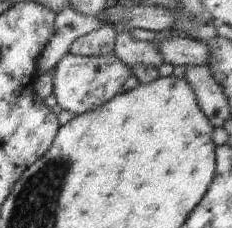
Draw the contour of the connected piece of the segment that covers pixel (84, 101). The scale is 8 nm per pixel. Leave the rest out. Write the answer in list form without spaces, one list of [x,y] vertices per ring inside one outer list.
[[[114,52],[98,57],[84,57],[65,53],[55,65],[52,76],[53,94],[63,110],[80,115],[110,101],[123,92],[123,84],[132,75],[127,66]]]

